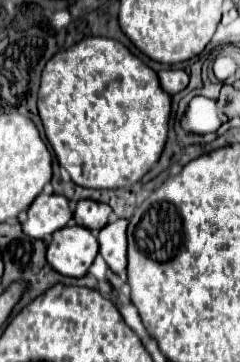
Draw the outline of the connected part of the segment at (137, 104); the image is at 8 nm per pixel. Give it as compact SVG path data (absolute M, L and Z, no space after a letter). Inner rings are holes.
M86 37L80 43L72 45L66 51L58 51L44 67L42 71L42 79L40 79L40 89L38 89L38 113L44 125L44 133L46 139L50 141L56 159L60 163L60 167L64 167L68 171L68 175L72 175L72 181L80 187L90 187L90 189L118 189L118 187L130 187L134 183L138 183L148 171L150 167L158 161L164 143L166 143L166 135L168 135L168 119L170 119L170 97L162 91L160 83L158 83L158 75L144 65L136 55L132 55L120 41L108 39L108 37Z

